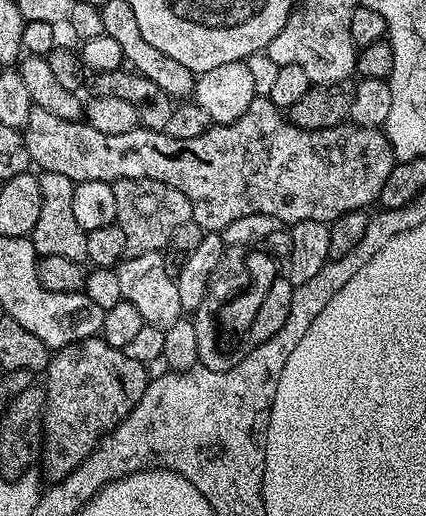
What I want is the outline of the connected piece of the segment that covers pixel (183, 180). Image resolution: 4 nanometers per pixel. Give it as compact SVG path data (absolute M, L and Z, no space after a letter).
M256 97L252 101L252 105L248 105L248 109L243 115L240 116L236 121L232 121L231 123L220 123L217 125L212 125L202 134L200 137L188 137L188 141L180 141L176 137L168 137L165 131L150 131L148 128L144 126L139 126L136 129L132 129L128 133L112 133L109 135L108 133L100 133L100 129L92 129L92 125L88 125L85 121L79 121L77 119L73 119L72 121L64 121L64 117L55 117L53 113L46 112L45 109L40 109L39 107L34 106L32 110L28 113L28 121L26 122L26 126L21 128L22 132L22 140L24 141L24 145L28 149L28 157L30 158L31 164L39 172L47 171L48 173L60 173L63 177L68 177L73 183L83 183L84 181L104 181L105 183L114 183L117 179L155 179L156 181L160 181L164 185L172 185L172 189L180 189L180 193L184 193L184 197L188 197L188 201L192 205L192 213L194 214L192 222L196 225L200 225L202 227L203 232L206 233L221 233L225 227L228 225L232 225L232 221L236 221L236 217L248 217L252 213L264 213L265 215L271 215L273 219L278 220L279 224L282 225L293 225L295 223L299 223L300 221L308 221L311 219L312 221L320 221L324 224L331 224L334 220L340 218L344 213L352 213L353 211L360 211L366 208L369 208L369 203L372 205L378 203L378 194L380 193L380 189L384 189L384 181L388 181L388 173L392 173L392 169L395 165L394 154L392 153L392 149L390 148L390 142L386 140L386 132L385 130L376 128L376 127L359 127L349 121L336 126L329 127L328 129L320 129L319 131L306 131L303 127L298 127L296 124L291 123L289 118L284 117L283 112L273 103L269 97Z

